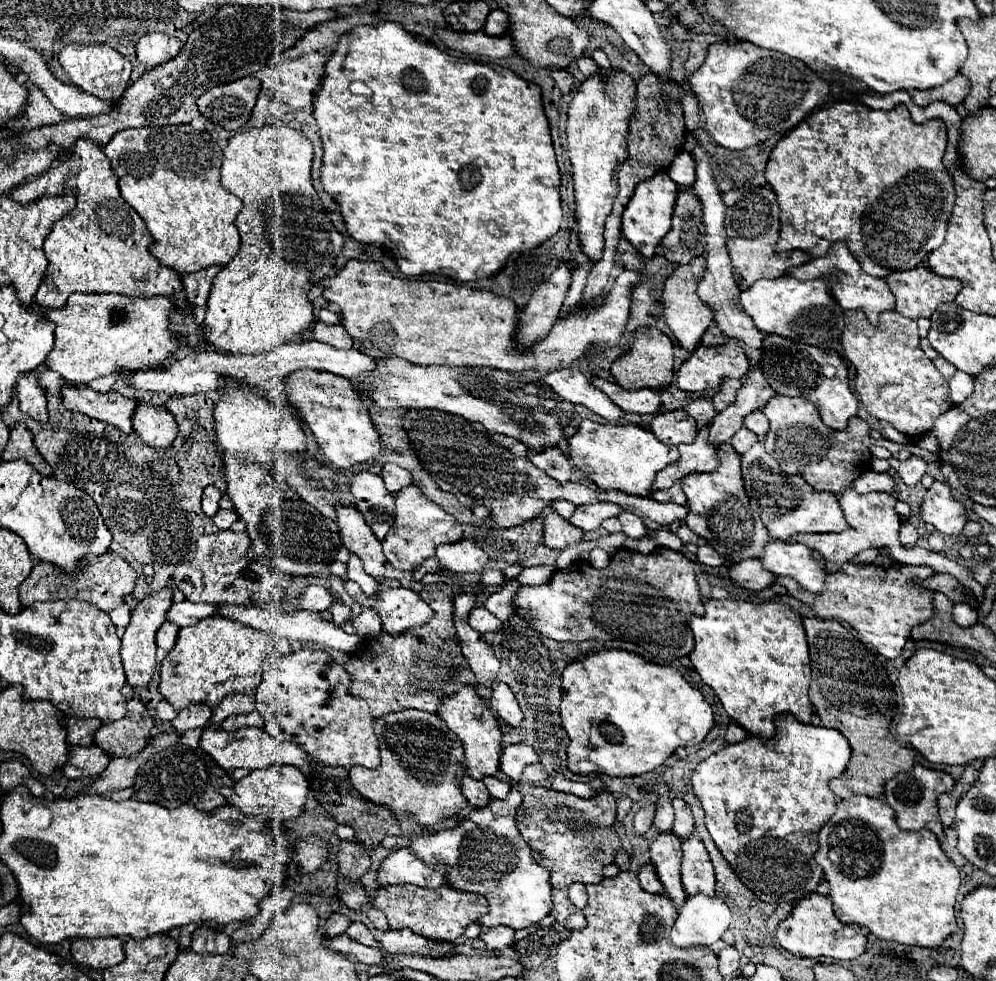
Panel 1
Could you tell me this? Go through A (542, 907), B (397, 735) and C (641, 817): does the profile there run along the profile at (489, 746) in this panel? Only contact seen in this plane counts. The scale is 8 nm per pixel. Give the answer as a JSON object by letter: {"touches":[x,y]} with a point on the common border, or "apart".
{"A":{"touches":[499,763]},"B":{"touches":[456,737]},"C":"apart"}

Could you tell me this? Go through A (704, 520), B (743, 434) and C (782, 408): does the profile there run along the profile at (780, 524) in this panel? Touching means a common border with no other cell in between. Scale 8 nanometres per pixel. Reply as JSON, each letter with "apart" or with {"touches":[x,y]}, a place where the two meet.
{"A":{"touches":[749,500]},"B":{"touches":[748,448]},"C":{"touches":[796,474]}}

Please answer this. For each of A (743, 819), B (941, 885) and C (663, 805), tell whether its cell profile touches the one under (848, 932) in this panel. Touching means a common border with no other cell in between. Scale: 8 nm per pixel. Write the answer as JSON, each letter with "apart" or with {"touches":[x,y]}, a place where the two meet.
{"A":{"touches":[805,897]},"B":{"touches":[842,921]},"C":"apart"}

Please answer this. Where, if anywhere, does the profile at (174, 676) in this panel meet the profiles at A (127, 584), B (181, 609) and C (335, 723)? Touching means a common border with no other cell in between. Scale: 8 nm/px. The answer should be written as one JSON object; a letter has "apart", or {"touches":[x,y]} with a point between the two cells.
{"A":"apart","B":{"touches":[200,620]},"C":{"touches":[256,687]}}

